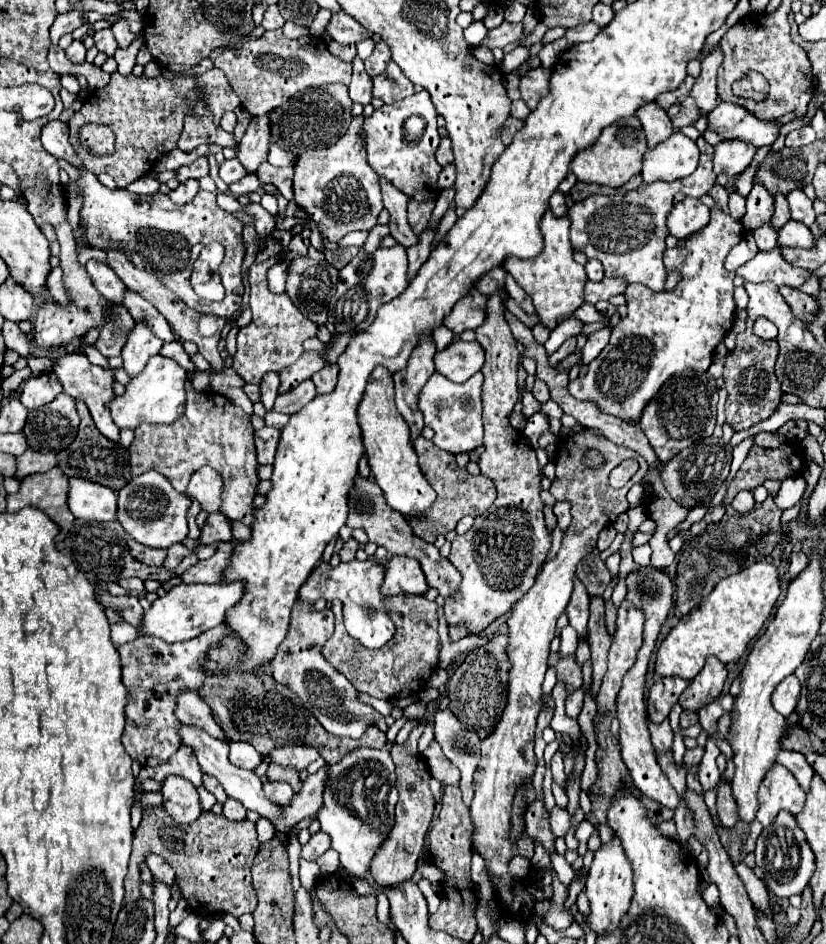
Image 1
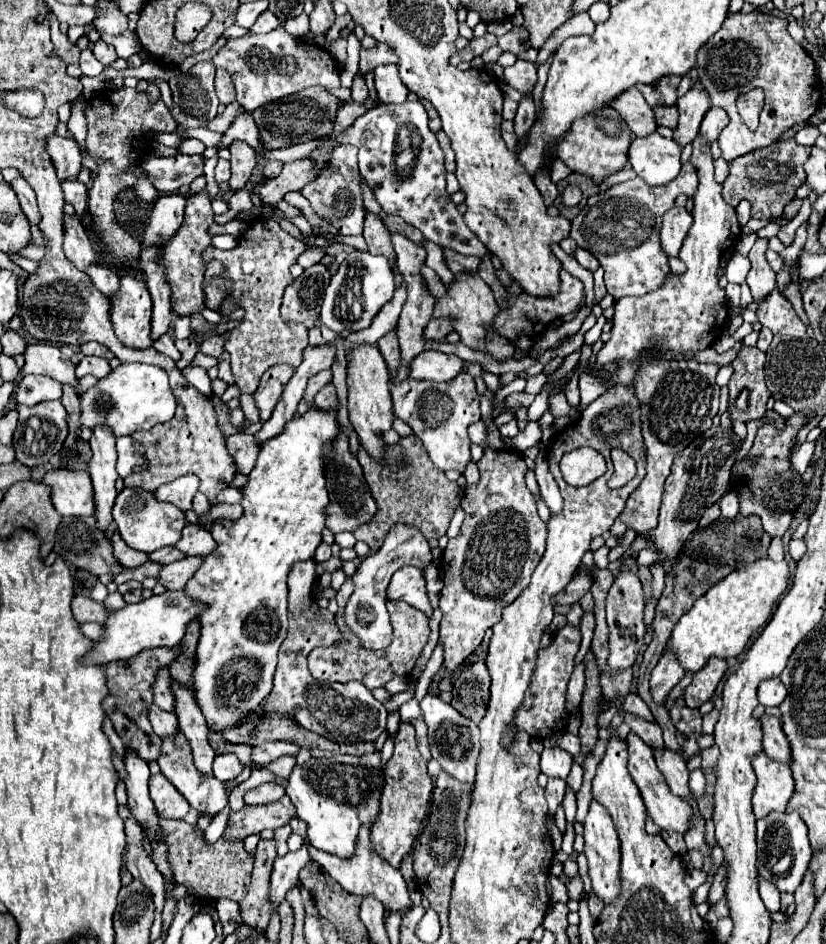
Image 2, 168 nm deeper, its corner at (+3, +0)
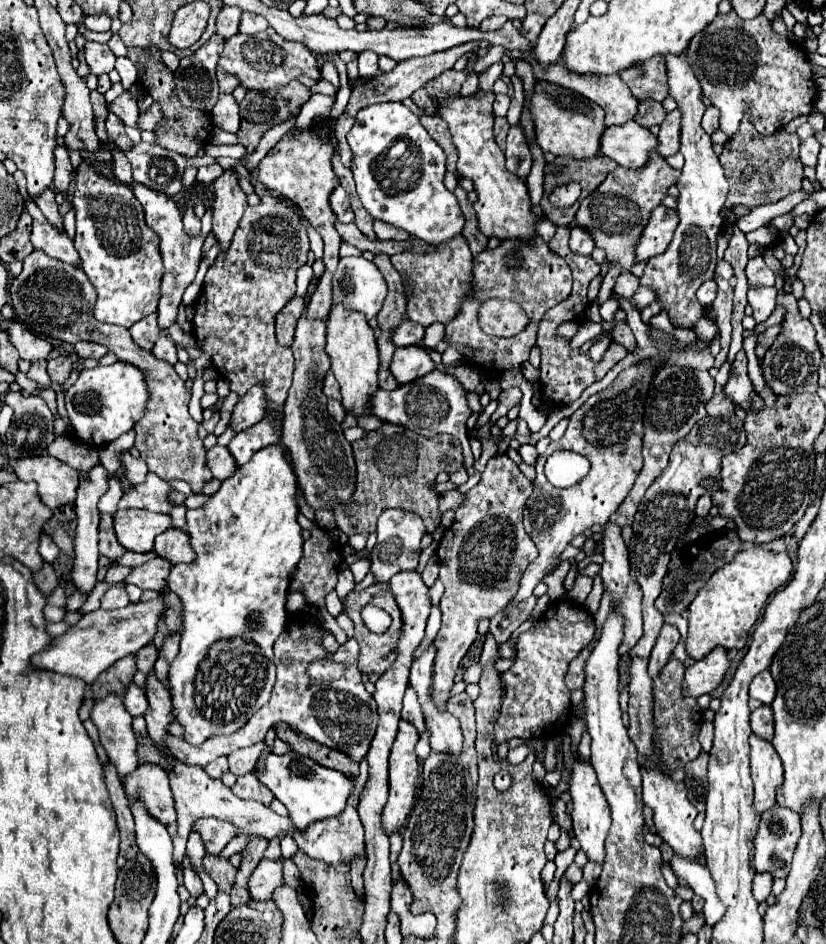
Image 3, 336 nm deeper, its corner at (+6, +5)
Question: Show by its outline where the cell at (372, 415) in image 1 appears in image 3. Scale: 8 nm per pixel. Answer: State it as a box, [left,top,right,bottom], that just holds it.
[325,305,379,417]

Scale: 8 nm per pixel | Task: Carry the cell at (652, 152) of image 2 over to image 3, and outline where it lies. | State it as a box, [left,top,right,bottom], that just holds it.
[599,121,657,169]

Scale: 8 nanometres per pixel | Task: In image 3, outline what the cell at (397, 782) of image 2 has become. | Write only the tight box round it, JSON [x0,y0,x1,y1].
[383,719,419,833]

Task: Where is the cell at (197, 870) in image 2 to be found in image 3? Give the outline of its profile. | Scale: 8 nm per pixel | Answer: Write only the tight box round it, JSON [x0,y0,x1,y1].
[205,855,237,891]

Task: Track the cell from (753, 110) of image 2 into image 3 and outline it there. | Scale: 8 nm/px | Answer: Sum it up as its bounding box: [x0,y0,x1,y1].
[719,117,803,209]

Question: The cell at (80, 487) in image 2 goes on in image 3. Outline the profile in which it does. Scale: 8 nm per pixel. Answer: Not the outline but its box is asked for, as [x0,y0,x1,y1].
[9,455,79,509]

